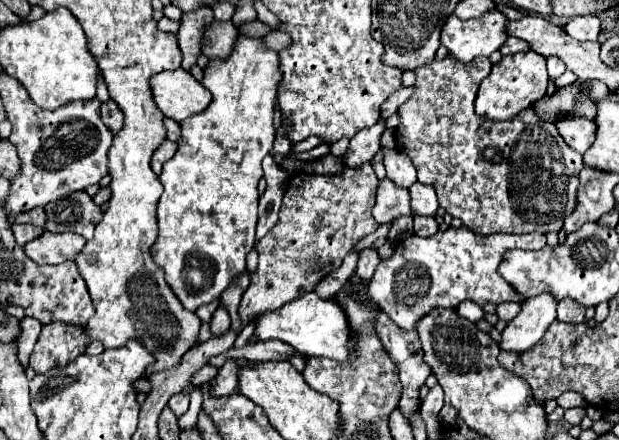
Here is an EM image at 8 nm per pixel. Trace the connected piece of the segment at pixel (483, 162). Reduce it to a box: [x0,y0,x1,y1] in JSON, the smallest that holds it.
[396,55,582,235]

